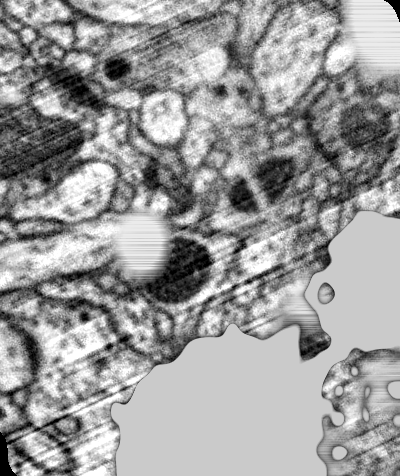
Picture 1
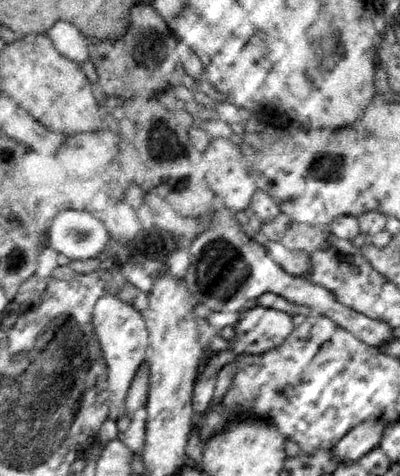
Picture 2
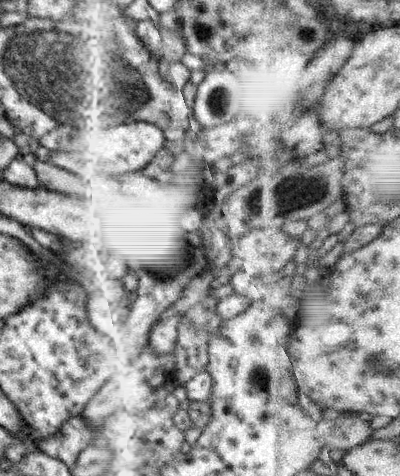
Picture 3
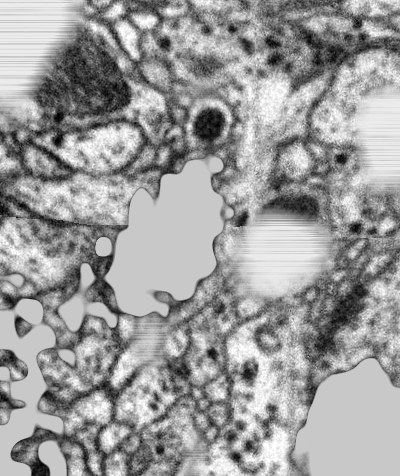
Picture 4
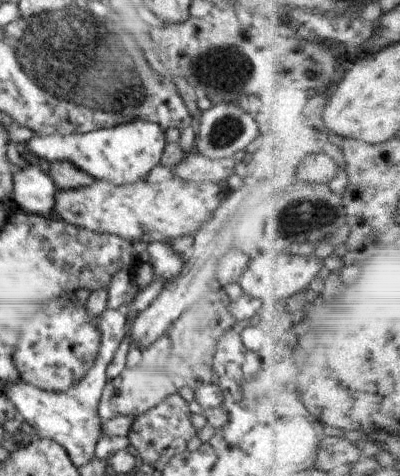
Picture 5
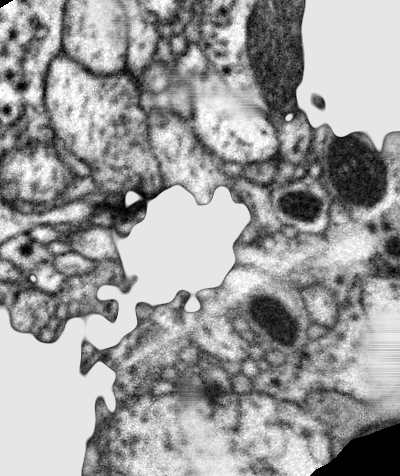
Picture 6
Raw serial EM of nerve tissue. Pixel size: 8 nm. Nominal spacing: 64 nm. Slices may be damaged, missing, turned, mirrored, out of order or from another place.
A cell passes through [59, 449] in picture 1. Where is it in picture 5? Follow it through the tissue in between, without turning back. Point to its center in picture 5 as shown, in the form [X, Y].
[71, 418]

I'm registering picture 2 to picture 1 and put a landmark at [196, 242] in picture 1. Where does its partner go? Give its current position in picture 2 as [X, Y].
[203, 243]

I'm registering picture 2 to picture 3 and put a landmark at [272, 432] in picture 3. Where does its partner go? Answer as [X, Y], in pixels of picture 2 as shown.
[382, 145]

